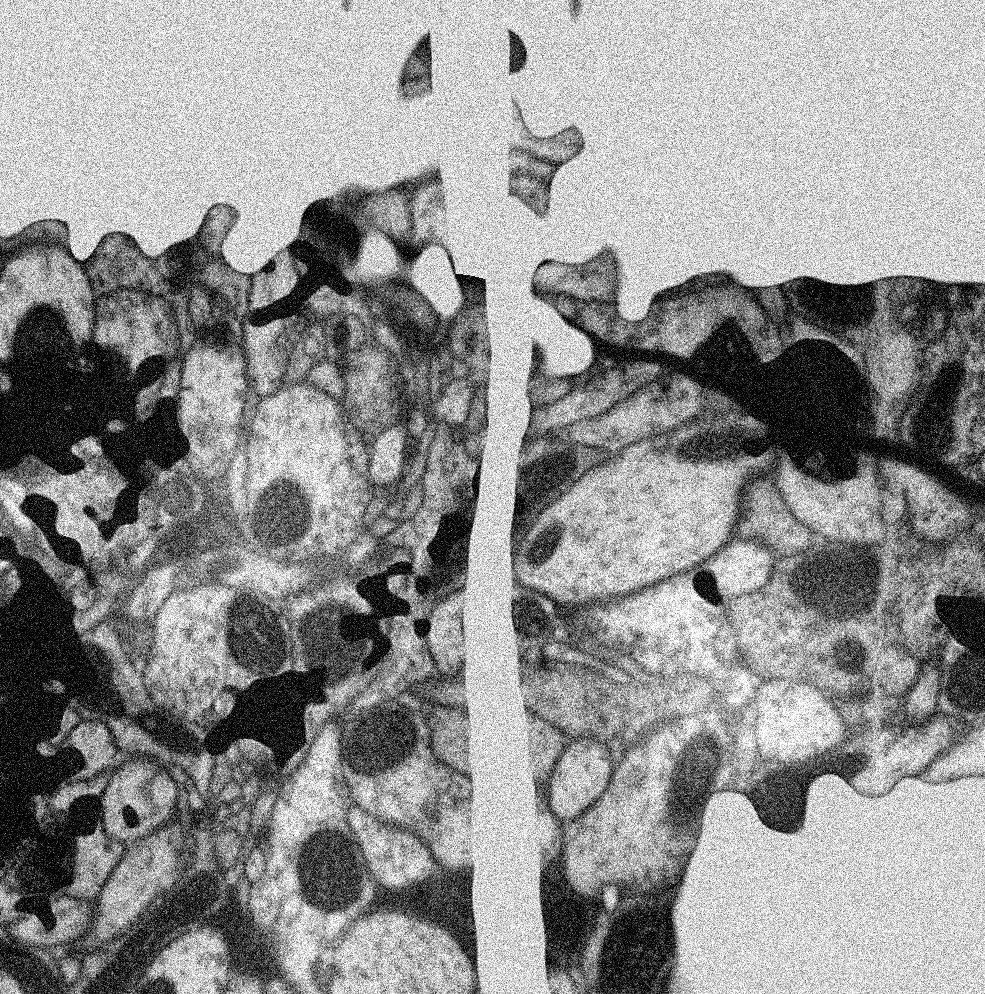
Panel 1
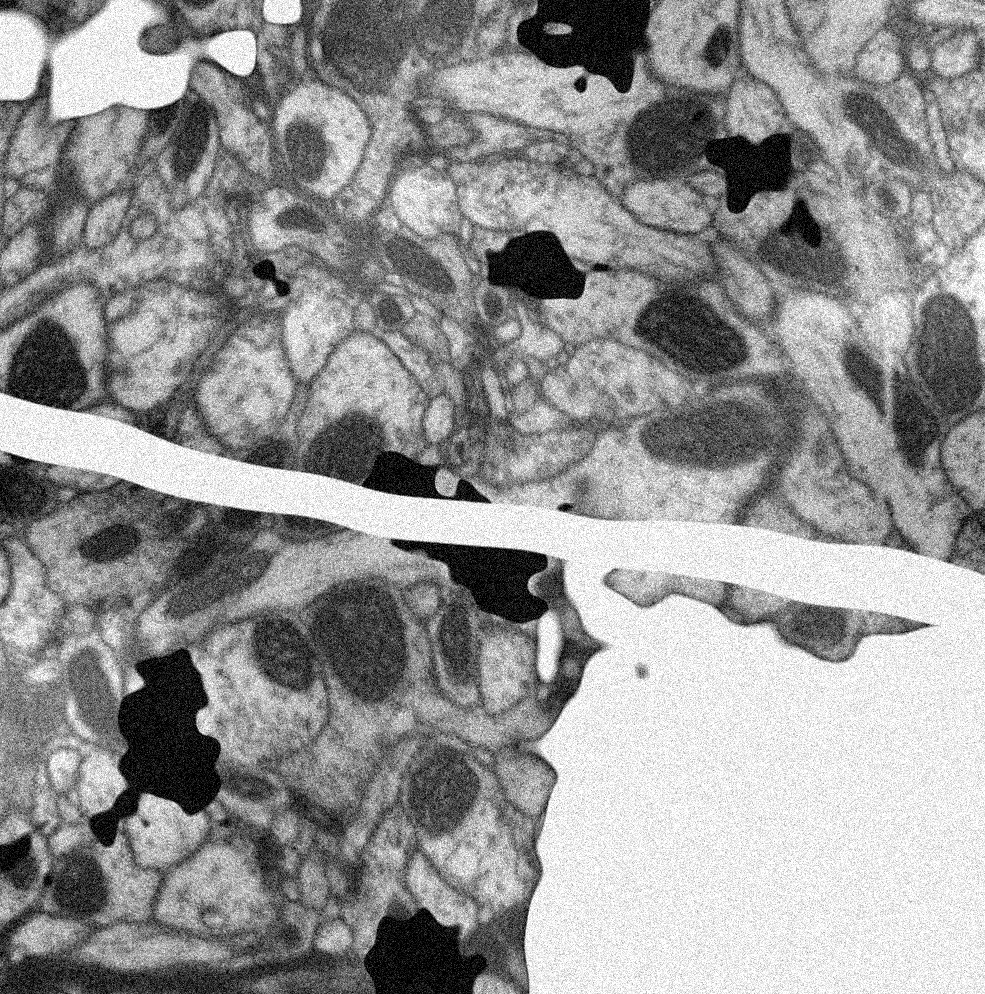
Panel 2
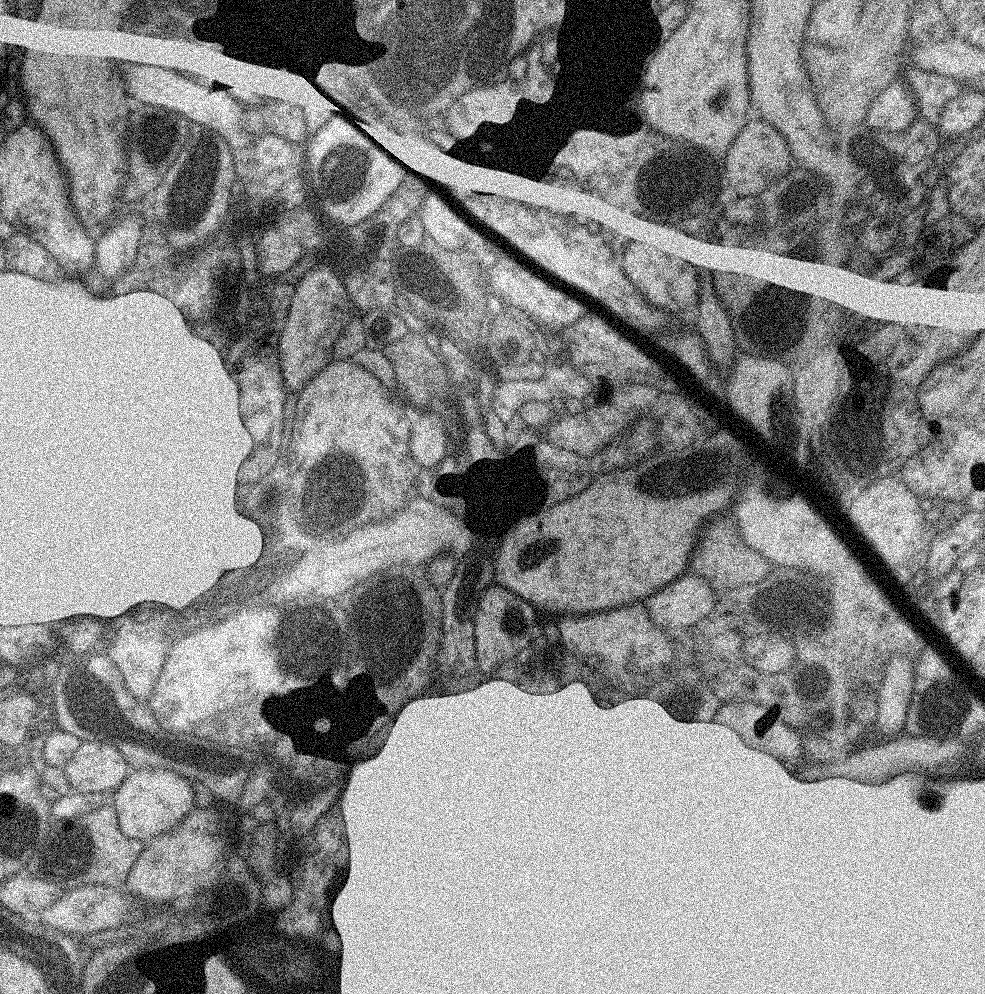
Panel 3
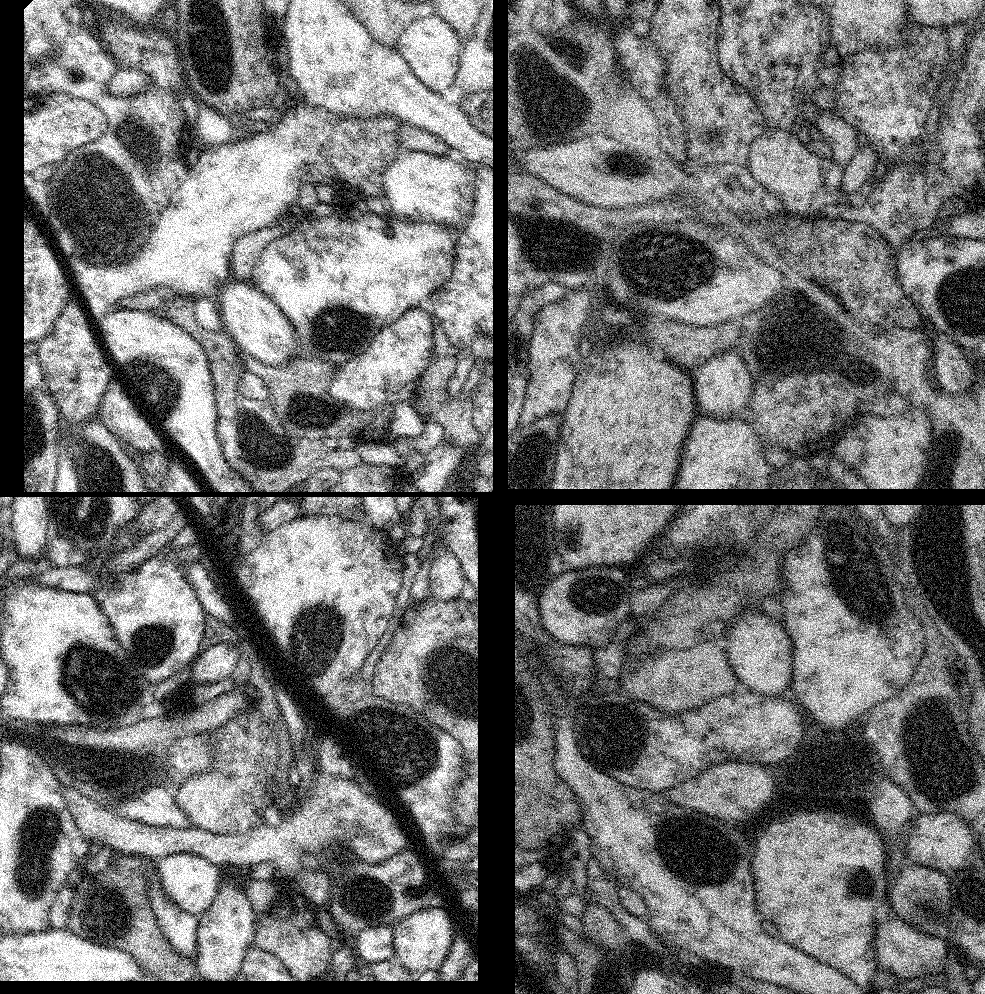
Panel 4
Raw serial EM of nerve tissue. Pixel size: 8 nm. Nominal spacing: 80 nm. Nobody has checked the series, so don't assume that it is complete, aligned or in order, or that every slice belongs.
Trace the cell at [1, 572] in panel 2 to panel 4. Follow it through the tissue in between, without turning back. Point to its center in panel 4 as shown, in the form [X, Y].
[188, 882]

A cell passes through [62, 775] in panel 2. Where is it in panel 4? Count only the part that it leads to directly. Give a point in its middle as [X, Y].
[374, 945]

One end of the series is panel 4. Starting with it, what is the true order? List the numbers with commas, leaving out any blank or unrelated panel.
4, 1, 3, 2

